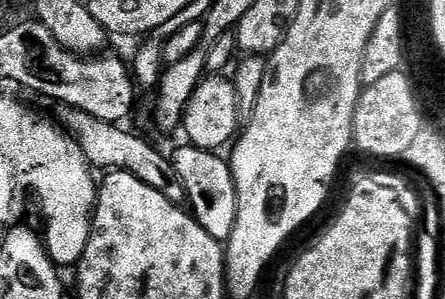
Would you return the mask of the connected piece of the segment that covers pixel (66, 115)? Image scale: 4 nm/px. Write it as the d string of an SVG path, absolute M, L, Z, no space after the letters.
M65 106L61 109L61 126L76 140L90 165L103 166L105 170L116 168L118 171L133 172L143 182L160 188L169 200L181 202L186 199L185 188L173 173L172 163L166 157L164 160L143 137L127 132L118 123L103 121L79 108Z

